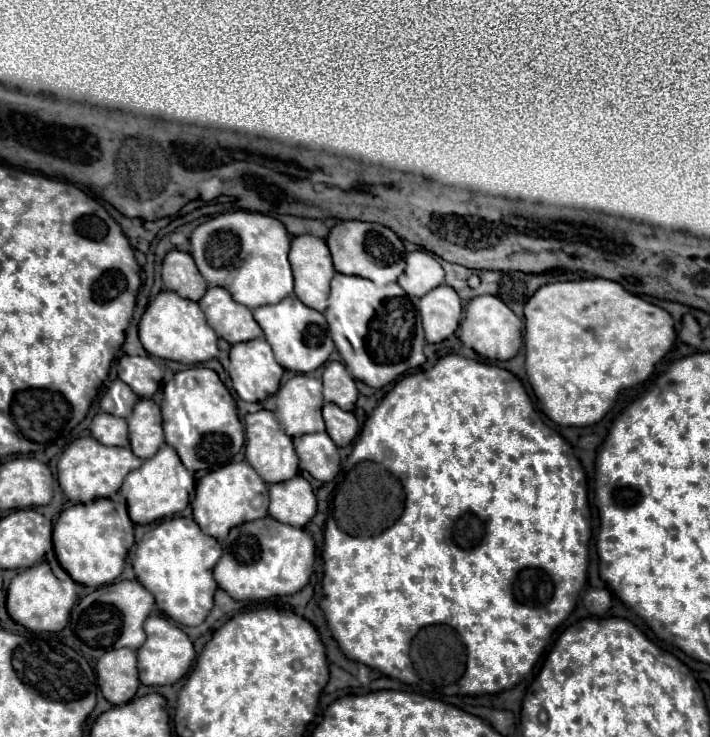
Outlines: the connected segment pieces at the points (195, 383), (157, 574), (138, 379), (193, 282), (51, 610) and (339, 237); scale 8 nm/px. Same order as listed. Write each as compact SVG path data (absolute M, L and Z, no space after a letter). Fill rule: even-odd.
M206 367L178 371L174 381L165 384L163 394L160 409L166 443L176 449L188 471L194 473L200 469L224 467L242 449L244 427L238 419L236 401L218 379L216 371Z
M174 517L144 535L132 565L136 579L154 595L158 609L176 623L194 627L206 619L214 605L214 591L218 585L214 583L212 569L220 555L220 543L214 537L202 533L194 519Z
M122 355L118 361L118 377L138 397L152 397L160 389L162 369L150 357Z
M176 249L170 251L162 261L162 279L166 289L190 301L200 301L208 287L206 279L194 265L192 255Z
M38 563L34 567L28 567L20 573L16 573L8 585L8 599L6 599L6 607L10 617L24 625L30 631L62 631L69 623L70 611L77 601L76 587L70 587L70 581L58 581L56 579L56 571L52 569L52 565ZM50 567L51 570L50 571ZM60 582L62 585L60 585Z
M338 221L326 239L332 261L338 273L344 275L360 275L378 285L394 283L404 267L406 267L406 249L402 239L388 227L378 223L364 223L364 221Z

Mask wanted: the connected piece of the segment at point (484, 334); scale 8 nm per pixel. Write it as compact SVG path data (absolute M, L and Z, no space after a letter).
M480 295L478 299L472 299L466 305L464 319L458 327L458 337L466 347L474 349L480 357L486 357L492 361L508 361L522 347L522 321L498 297Z

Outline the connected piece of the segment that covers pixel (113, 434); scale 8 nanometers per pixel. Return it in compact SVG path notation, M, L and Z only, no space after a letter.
M98 413L92 419L90 431L92 431L94 439L98 439L100 443L118 445L118 447L128 445L128 425L120 417L114 417L114 415L108 415L108 413Z

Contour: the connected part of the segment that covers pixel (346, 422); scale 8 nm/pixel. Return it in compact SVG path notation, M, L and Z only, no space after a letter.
M324 403L322 413L324 413L324 421L326 421L326 433L330 435L330 439L334 439L334 443L338 447L350 445L354 441L354 437L358 435L356 417L348 411L342 411L334 403Z

